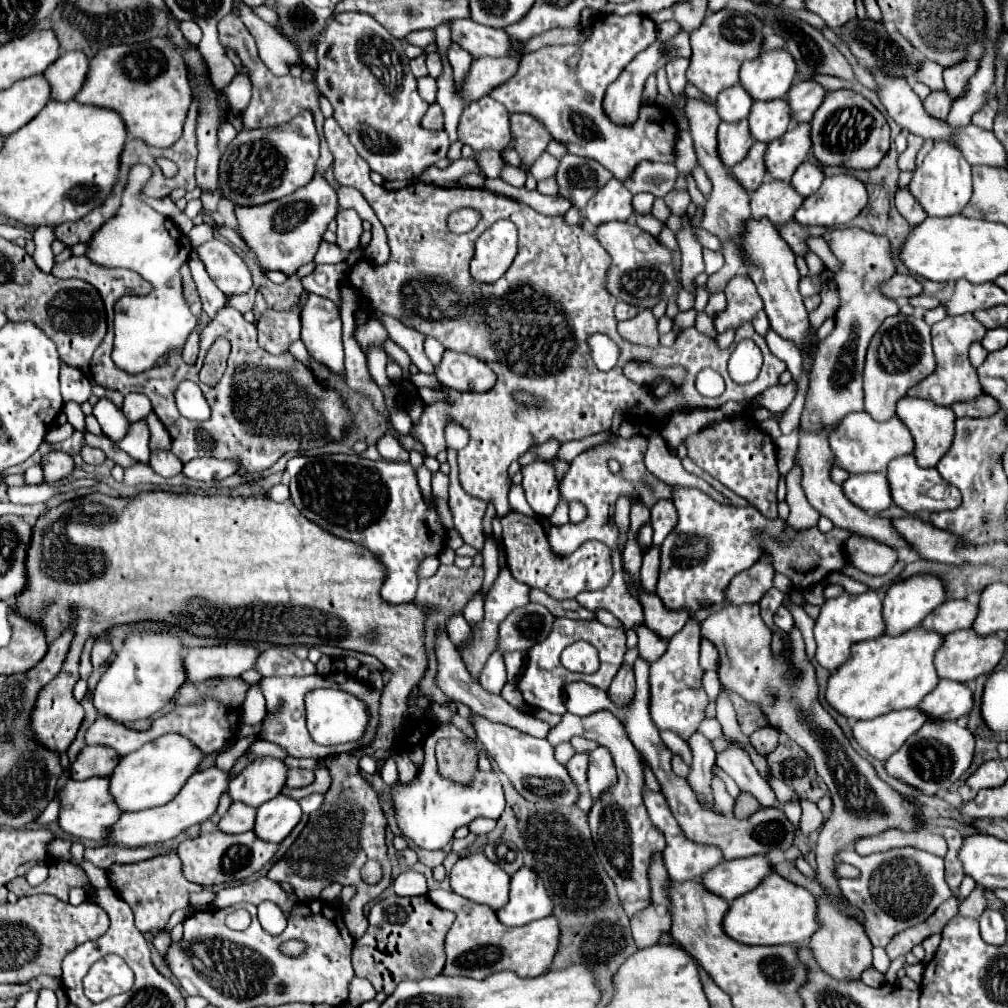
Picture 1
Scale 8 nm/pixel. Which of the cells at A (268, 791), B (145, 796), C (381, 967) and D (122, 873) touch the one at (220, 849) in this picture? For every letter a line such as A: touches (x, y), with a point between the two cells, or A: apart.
A: apart
B: apart
C: apart
D: touches (182, 870)

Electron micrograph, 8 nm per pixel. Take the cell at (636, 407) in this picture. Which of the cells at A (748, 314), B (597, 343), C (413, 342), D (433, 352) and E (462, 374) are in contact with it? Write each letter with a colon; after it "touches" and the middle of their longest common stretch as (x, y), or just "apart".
A: touches (743, 323)
B: touches (592, 358)
C: touches (402, 323)
D: touches (437, 340)
E: touches (478, 359)

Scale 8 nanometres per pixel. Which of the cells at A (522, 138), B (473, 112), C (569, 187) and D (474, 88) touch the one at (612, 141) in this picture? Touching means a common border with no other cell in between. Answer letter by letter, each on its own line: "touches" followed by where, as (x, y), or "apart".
A: touches (536, 119)
B: touches (500, 103)
C: touches (595, 160)
D: touches (506, 80)

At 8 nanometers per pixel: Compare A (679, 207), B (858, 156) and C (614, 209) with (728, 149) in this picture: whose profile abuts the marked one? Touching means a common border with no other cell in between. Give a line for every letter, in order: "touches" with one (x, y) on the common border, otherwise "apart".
A: apart
B: apart
C: apart

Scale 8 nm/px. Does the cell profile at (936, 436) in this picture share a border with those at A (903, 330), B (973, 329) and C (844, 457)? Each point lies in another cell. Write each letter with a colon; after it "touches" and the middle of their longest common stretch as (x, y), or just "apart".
A: touches (896, 402)
B: touches (929, 400)
C: touches (908, 431)

